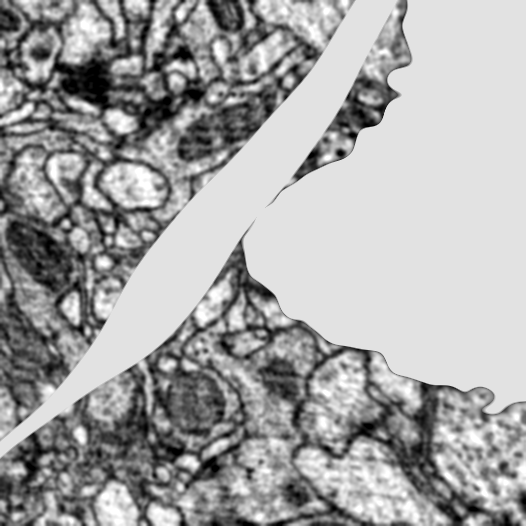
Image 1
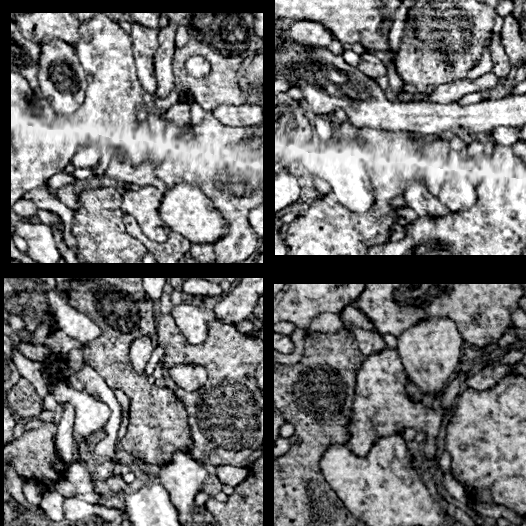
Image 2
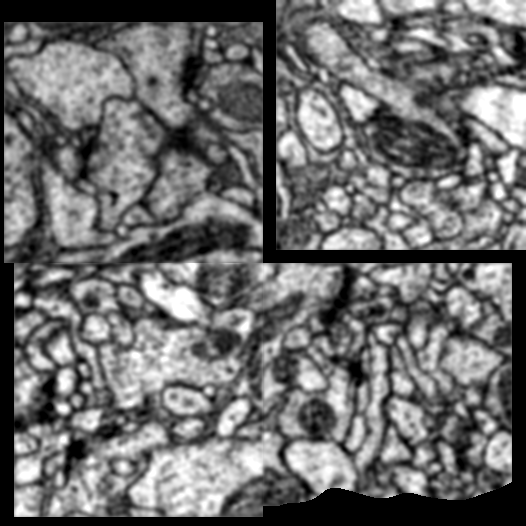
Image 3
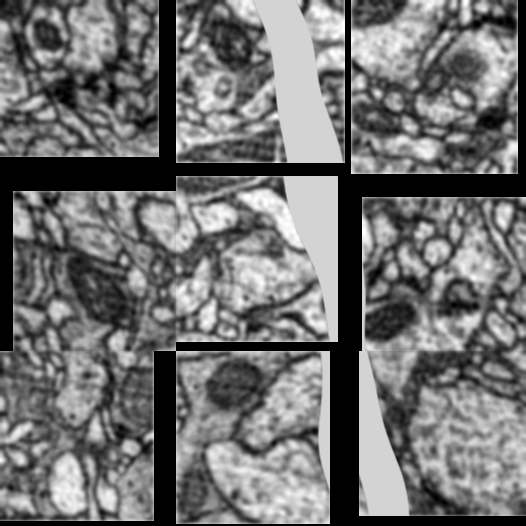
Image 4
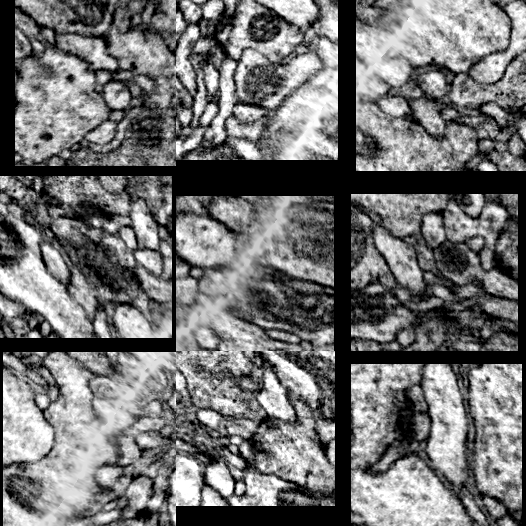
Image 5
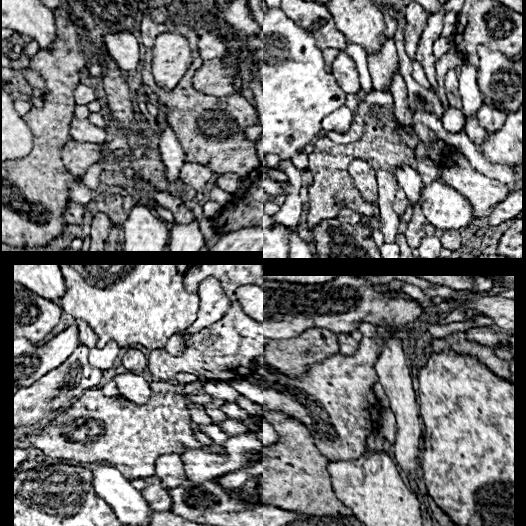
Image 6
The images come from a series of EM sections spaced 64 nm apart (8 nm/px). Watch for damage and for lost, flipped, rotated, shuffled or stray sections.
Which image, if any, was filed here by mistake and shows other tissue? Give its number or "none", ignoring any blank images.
none

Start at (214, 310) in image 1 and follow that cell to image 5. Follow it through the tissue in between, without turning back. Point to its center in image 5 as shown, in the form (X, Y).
(207, 339)

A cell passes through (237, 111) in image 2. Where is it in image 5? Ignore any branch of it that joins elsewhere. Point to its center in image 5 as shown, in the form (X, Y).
(247, 114)

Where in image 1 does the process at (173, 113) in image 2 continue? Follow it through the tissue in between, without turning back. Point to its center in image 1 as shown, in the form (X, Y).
(179, 84)

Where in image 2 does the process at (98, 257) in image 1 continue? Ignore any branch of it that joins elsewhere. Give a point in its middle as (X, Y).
(193, 322)

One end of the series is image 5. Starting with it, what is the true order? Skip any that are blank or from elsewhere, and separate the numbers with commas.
5, 6, 3, 1, 4, 2

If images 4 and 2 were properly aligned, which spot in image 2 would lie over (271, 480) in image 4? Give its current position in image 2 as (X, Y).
(382, 488)

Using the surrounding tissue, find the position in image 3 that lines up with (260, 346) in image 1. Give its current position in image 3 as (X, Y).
(215, 174)

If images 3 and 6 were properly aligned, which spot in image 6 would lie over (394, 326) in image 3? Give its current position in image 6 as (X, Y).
(406, 75)

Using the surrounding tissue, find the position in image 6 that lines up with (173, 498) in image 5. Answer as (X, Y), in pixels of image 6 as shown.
(128, 243)

